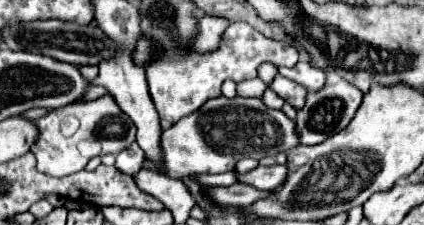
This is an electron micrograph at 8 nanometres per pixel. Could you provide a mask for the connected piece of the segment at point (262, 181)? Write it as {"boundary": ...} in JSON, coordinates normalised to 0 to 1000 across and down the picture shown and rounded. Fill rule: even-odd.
{"boundary":[[[656,724],[642,742],[608,733],[604,751],[594,751],[585,769],[561,769],[561,760],[552,760],[552,769],[561,787],[561,813],[594,822],[594,831],[623,840],[623,849],[651,840],[656,822],[665,822],[675,804],[675,733],[656,733]]]}

